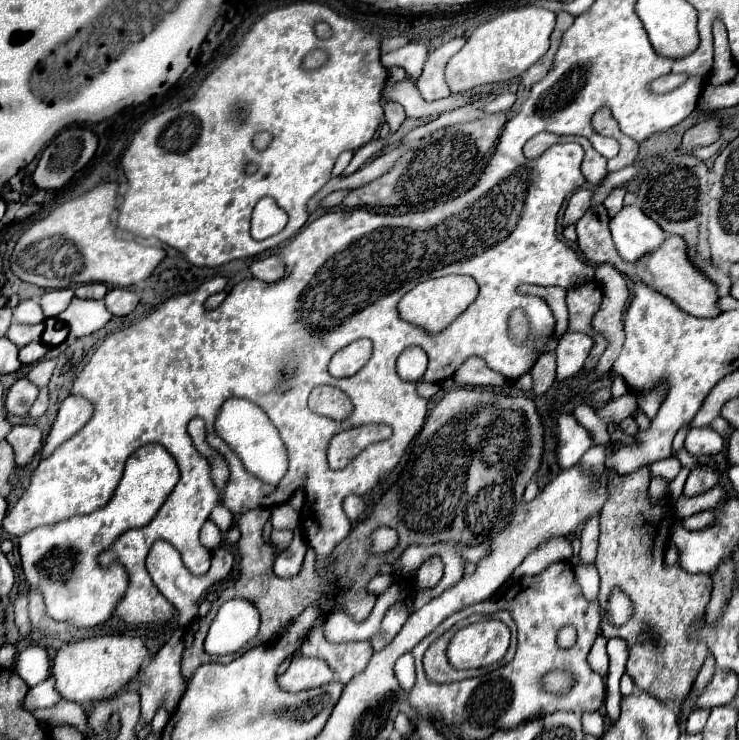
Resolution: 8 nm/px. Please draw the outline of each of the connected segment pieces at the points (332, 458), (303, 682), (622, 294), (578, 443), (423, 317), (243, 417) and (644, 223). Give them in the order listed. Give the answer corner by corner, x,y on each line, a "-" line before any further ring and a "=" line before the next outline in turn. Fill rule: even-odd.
385,424
357,426
351,430
343,430
329,444
329,466
333,470
341,470
371,442
379,442
389,436
391,436
391,428
=
297,656
291,660
287,672
277,678
277,682
287,692
301,692
301,690
329,684
333,678
335,678
333,670
321,658
=
611,262
599,264
595,270
595,278
603,286
603,304
593,318
593,328
601,332
609,342
609,346
605,348
597,364
597,374
599,378
603,378
609,374
625,340
621,316
623,316
623,308
629,298
629,290
627,290
623,274
=
571,412
559,414
557,426
557,462
561,468
571,468
593,446
593,438
=
471,276
433,278
409,290
409,294
403,296
403,300
399,302
399,312
401,318
405,318
407,322
423,326
429,332
439,332
445,326
449,326
459,316
459,312
463,312
475,300
475,296
477,296
477,282
=
245,398
225,400
223,406
219,408
219,414
215,420
215,430
217,430
217,436
223,438
229,444
229,448
241,458
245,470
249,470
263,482
275,486
287,474
285,444
283,444
277,428
269,422
267,414
253,402
249,402
=
625,206
615,218
611,218
609,228
617,252
625,262
637,262
645,254
657,250
667,238
661,226
639,206

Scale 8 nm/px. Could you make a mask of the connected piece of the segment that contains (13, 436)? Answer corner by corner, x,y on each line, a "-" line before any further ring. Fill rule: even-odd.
13,426
7,442
15,450
15,466
25,468
43,446
43,430
39,426

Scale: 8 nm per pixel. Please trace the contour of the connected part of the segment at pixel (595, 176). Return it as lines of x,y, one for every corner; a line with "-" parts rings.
593,146
585,148
585,160
581,170
585,174
591,174
591,184
599,184
607,176
607,158
603,158
599,152
593,150

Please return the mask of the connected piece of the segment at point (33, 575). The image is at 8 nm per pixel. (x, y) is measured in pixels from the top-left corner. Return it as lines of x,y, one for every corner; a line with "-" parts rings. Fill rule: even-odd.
161,444
141,446
125,462
123,478
105,508
87,516
73,516
55,526
35,528
19,538
19,554
27,584
39,588
51,618
59,622
71,620
79,628
93,628
113,616
127,588
127,574
119,564
101,568
97,556
125,530
149,524
177,482
179,468
175,458

